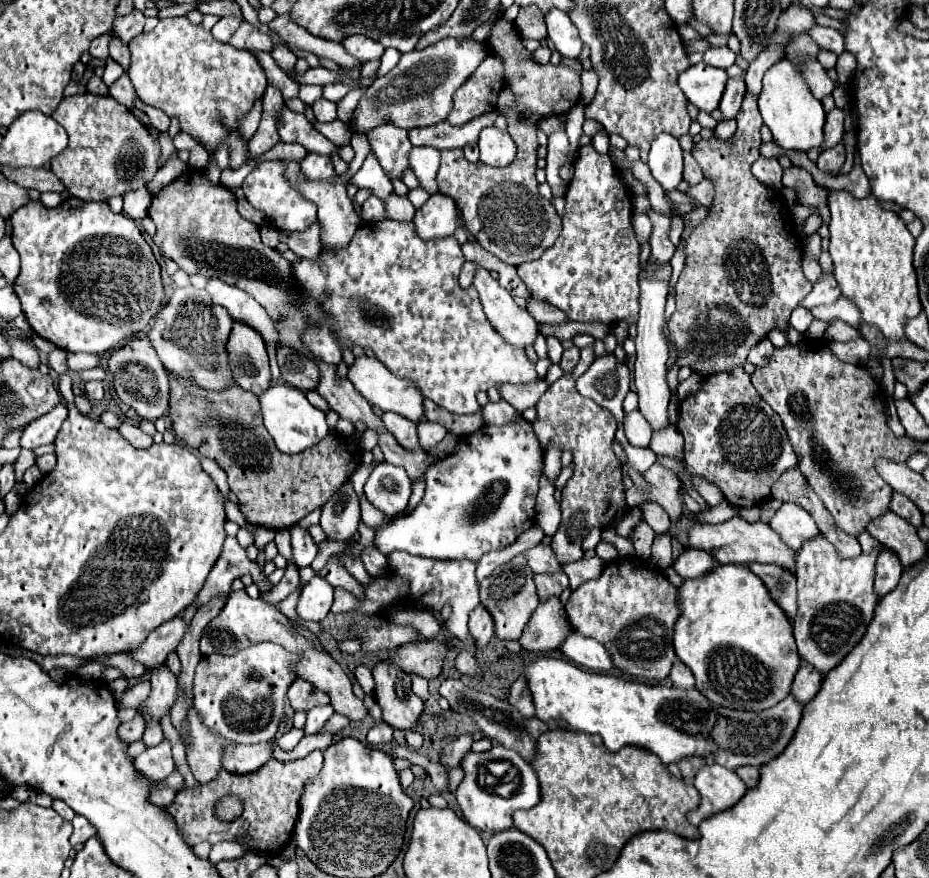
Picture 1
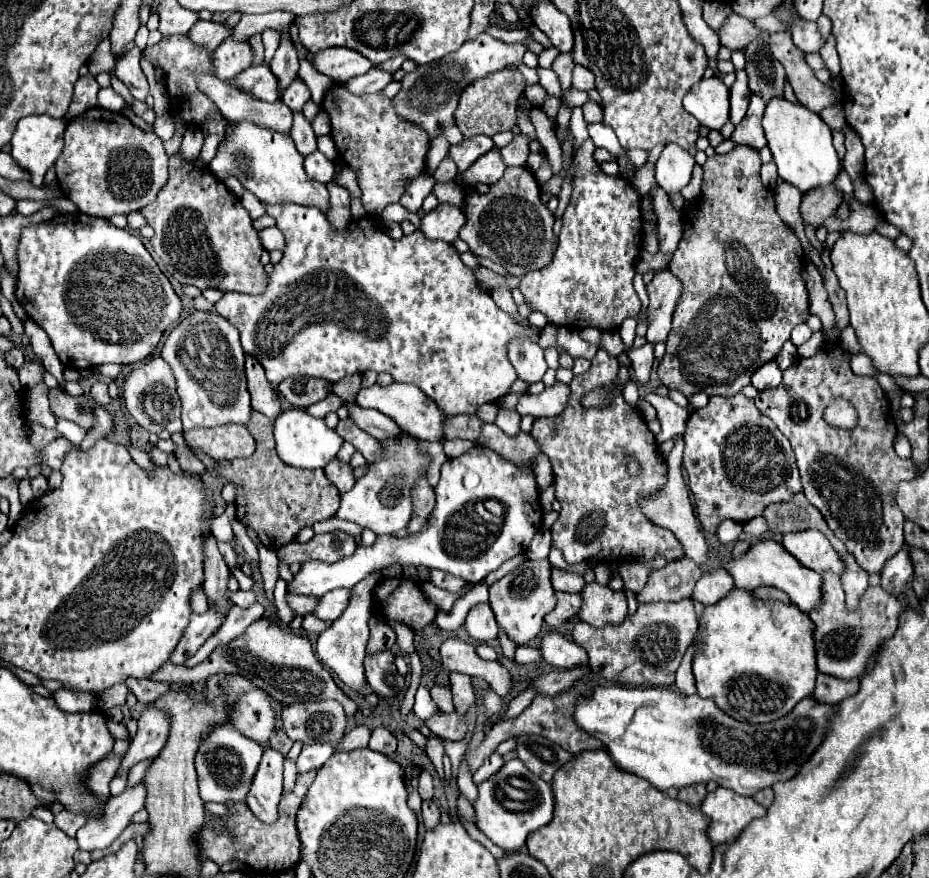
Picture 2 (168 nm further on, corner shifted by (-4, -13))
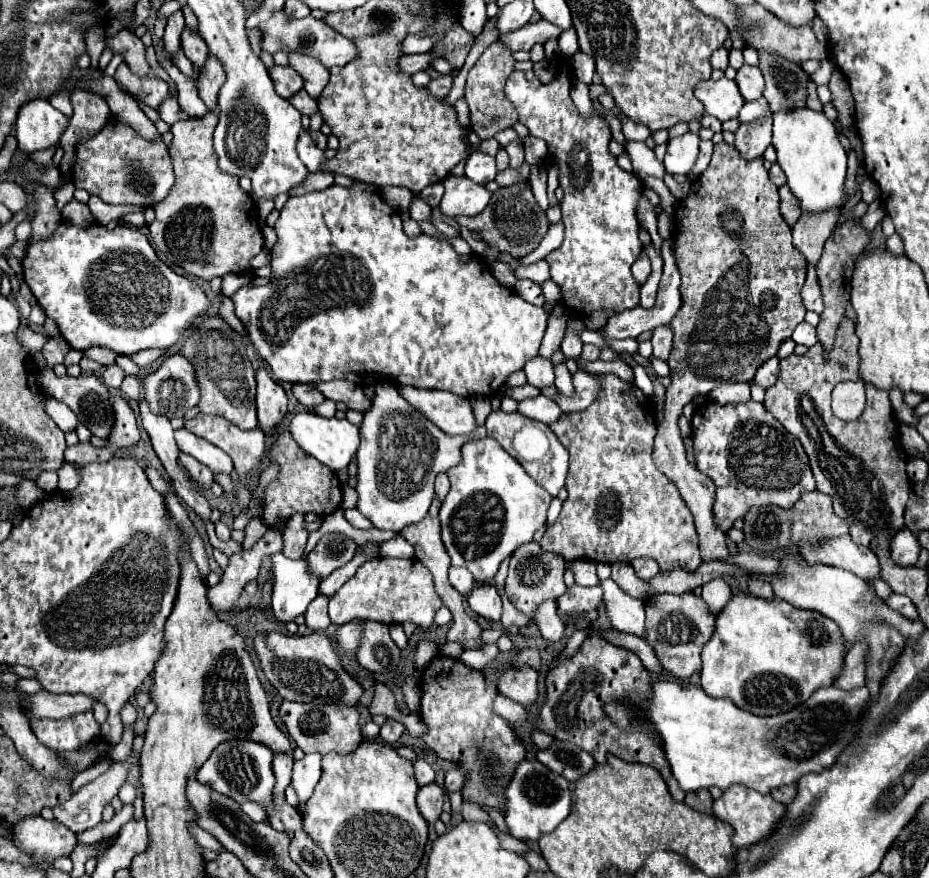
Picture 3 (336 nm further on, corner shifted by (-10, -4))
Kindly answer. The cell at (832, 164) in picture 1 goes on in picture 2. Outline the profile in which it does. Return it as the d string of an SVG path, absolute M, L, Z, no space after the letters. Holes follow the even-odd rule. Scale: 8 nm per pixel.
M834 185L808 191L802 197L802 205L800 205L802 221L806 225L818 229L838 209L840 203L842 203L842 193L836 191Z

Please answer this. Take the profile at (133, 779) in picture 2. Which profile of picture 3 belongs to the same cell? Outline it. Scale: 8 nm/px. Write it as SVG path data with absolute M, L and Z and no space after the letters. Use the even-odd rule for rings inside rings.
M124 782L120 788L120 800L124 804L132 804L136 800L136 796L138 796L138 788L134 788L130 782Z

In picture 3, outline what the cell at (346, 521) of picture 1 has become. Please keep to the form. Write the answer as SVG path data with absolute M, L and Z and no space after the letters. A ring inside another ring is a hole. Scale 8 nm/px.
M332 532L332 534L324 534L318 540L316 548L306 556L306 560L312 566L318 566L320 576L326 578L326 574L348 564L354 558L356 548L358 548L358 544L350 536ZM334 540L336 540L336 546L334 546Z

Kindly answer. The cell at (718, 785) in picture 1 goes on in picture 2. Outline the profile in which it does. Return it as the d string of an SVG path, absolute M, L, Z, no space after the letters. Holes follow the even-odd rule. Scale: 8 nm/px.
M718 787L714 793L706 795L702 813L710 817L710 841L720 845L734 843L750 821L766 815L766 809L760 807L760 803L756 803L752 797L740 797L730 789Z

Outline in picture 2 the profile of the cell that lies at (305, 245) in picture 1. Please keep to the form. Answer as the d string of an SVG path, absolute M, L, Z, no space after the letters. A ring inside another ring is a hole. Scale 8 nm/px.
M270 227L270 229L262 229L262 231L258 231L258 235L260 235L260 241L262 241L262 245L264 245L264 249L266 251L272 251L272 249L282 249L284 245L284 235L280 233L280 229L278 227Z

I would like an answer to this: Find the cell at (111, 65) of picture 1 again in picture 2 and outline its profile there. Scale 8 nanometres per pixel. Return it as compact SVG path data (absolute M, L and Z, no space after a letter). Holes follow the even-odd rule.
M112 87L98 91L98 107L104 107L108 111L120 111L124 105L124 99Z

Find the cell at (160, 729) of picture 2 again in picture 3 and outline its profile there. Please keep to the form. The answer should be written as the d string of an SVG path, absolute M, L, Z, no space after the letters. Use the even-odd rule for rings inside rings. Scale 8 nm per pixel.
M134 750L130 752L130 756L128 756L126 760L122 760L122 762L112 762L112 766L110 766L102 776L98 776L94 782L82 786L82 788L80 788L76 794L72 794L66 802L58 804L58 806L54 808L54 818L56 818L60 824L64 824L64 826L68 826L70 830L74 830L76 834L80 834L80 832L84 832L84 830L88 830L88 828L94 828L94 826L102 820L102 810L104 810L104 806L118 794L118 788L122 786L122 782L126 782L130 770L132 770L136 764L138 764L138 756L136 756Z

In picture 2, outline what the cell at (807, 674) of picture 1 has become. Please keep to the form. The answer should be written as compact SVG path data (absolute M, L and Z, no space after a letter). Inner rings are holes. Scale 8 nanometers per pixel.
M818 673L814 697L820 699L820 703L836 705L836 703L840 703L842 699L854 695L856 691L858 691L858 679L844 681L844 679L836 679L836 677L832 677L832 675Z

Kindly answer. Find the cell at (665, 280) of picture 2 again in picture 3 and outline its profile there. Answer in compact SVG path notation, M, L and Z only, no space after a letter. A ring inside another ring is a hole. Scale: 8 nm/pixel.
M668 324L654 328L652 332L652 346L654 346L654 356L668 360L668 354L672 350L672 328Z

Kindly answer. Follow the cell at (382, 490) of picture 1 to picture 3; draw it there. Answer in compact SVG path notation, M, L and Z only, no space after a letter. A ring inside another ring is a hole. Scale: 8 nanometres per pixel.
M382 382L382 384L376 384L376 398L374 398L374 404L372 404L372 408L370 408L370 414L364 414L364 422L362 422L362 426L360 426L360 448L358 448L358 484L356 484L356 492L358 492L358 504L356 504L356 508L376 526L376 528L380 528L380 530L392 530L392 532L400 532L404 526L408 526L408 524L414 524L414 522L420 522L426 514L428 514L428 508L430 508L430 502L432 502L432 498L434 498L434 478L436 478L436 474L440 474L440 472L446 472L450 466L456 466L458 462L460 462L460 446L468 440L468 438L476 438L476 435L481 435L481 438L487 436L486 427L479 426L477 430L473 432L473 434L469 435L460 435L460 436L448 436L448 434L444 434L438 426L434 426L428 418L424 418L418 410L414 410L400 394L398 394L398 390L396 390L396 386L394 384L390 384L390 382Z

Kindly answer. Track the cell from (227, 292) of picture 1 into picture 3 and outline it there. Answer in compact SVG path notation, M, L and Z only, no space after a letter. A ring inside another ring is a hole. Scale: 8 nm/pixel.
M354 182L350 188L330 186L322 192L306 192L302 196L290 196L284 208L280 210L280 218L274 226L278 234L276 246L270 250L272 254L272 276L270 278L252 278L250 284L240 288L232 302L236 306L236 316L244 322L248 338L256 350L256 354L268 364L272 376L276 380L286 382L328 382L328 380L348 380L358 386L370 386L380 380L396 382L398 386L418 386L418 388L438 388L448 390L458 396L492 396L498 392L508 376L516 370L522 370L528 358L536 356L548 328L548 314L544 308L524 302L516 290L498 284L498 280L490 274L474 254L460 256L448 240L440 240L436 236L418 234L408 238L402 230L402 220L398 212L380 196L380 192L370 192L364 182Z

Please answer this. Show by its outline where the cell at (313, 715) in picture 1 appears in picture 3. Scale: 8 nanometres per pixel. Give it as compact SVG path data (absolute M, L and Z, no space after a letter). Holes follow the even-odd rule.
M312 752L306 754L302 760L294 762L294 772L292 772L292 784L298 794L298 808L306 804L306 800L312 796L312 790L320 778L320 762L322 754Z

